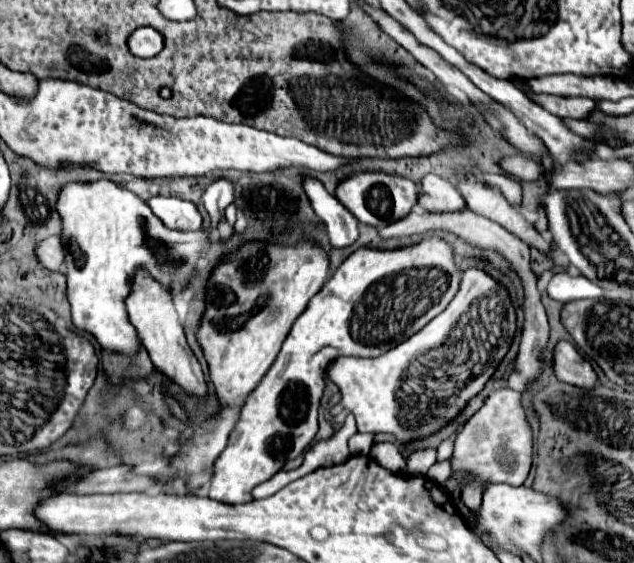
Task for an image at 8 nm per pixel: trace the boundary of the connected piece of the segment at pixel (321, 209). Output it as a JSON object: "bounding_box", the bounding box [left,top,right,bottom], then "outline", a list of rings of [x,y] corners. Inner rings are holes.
{"bounding_box":[302,175,358,249],"outline":[[[302,175],[302,187],[312,203],[312,209],[324,221],[330,235],[330,243],[338,249],[352,245],[358,237],[356,217],[334,195],[330,195],[318,179]]]}

